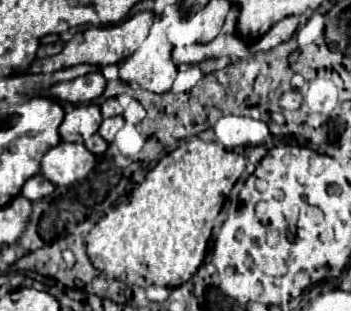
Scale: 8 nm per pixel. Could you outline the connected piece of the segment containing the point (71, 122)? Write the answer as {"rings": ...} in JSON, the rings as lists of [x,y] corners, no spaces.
{"rings":[[[94,104],[78,106],[78,108],[72,108],[70,112],[66,112],[66,116],[58,128],[58,134],[64,142],[80,142],[82,144],[92,134],[98,132],[100,122],[102,122],[102,116],[100,116],[98,106],[94,106]]]}

